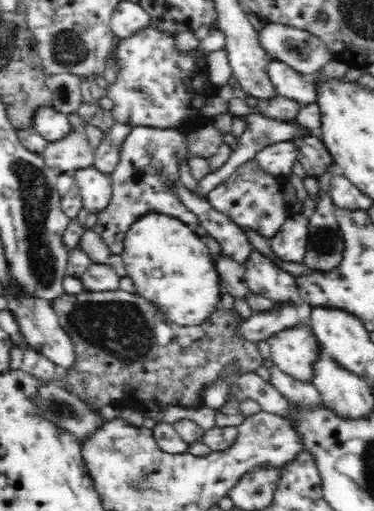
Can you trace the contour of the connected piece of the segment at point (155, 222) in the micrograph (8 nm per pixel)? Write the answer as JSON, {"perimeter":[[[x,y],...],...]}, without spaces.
{"perimeter":[[[147,211],[129,225],[123,237],[123,251],[119,253],[135,291],[154,301],[179,324],[200,322],[219,300],[219,277],[213,268],[213,257],[200,238],[201,232],[190,231],[179,217]]]}

